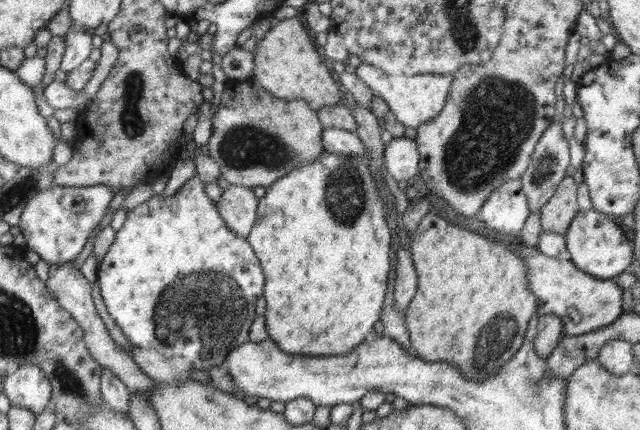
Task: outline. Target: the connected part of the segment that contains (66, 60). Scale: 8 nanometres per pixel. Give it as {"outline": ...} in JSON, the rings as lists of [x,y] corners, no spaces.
{"outline":[[[76,28],[74,30],[69,30],[65,34],[65,54],[63,54],[63,59],[61,61],[60,70],[69,73],[71,70],[80,66],[80,64],[89,59],[92,49],[92,36],[91,31],[85,32],[84,28]]]}

